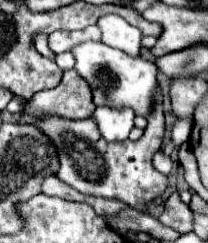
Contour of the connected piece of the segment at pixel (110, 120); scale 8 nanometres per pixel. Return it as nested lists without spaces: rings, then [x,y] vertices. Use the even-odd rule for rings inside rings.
[[[97,107],[93,117],[97,119],[99,131],[107,141],[123,141],[133,129],[135,111],[131,107]]]

